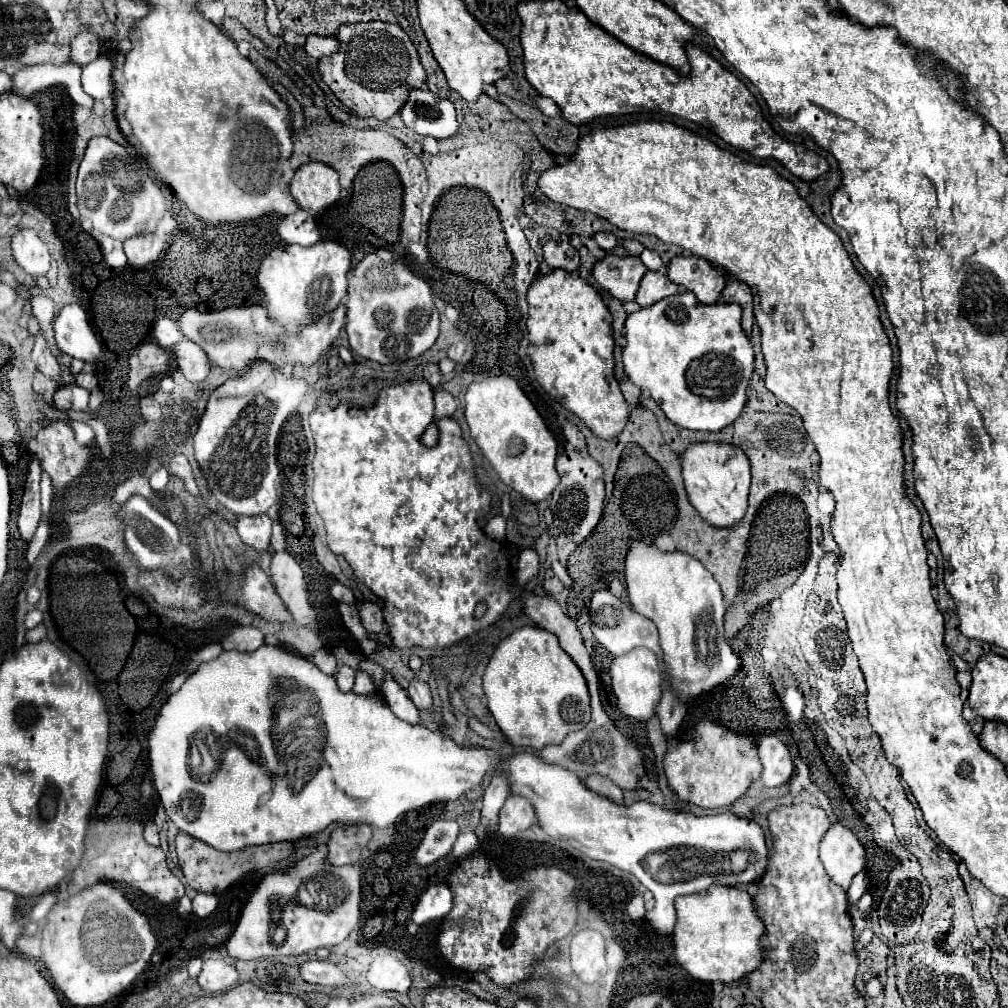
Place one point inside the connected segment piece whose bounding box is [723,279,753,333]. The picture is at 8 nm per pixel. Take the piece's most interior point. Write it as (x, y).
(736, 291)

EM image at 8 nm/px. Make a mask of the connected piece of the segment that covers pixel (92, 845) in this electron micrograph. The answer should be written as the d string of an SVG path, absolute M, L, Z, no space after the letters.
M97 817L91 821L85 837L85 853L79 867L71 875L69 891L77 893L101 879L121 887L131 885L143 891L145 895L161 901L163 905L175 905L175 901L185 893L183 883L169 871L161 847L153 847L143 839L143 823L125 817L119 819Z

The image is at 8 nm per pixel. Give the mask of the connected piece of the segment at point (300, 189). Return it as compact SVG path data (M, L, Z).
M323 163L303 165L291 181L291 195L295 201L307 201L309 211L319 213L333 205L341 195L337 171Z

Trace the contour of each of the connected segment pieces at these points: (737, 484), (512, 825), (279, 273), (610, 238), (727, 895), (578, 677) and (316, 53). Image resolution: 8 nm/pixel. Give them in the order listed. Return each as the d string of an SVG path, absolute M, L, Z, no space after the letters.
M695 443L681 455L685 489L691 505L715 527L733 527L747 511L751 467L743 449L727 443Z
M511 795L499 811L497 831L503 837L515 837L517 833L529 829L535 823L537 823L537 815L535 815L533 805L529 803L529 799Z
M319 241L311 247L289 245L279 257L263 259L259 267L259 287L265 293L267 309L273 321L283 323L287 331L295 333L325 311L333 311L347 295L347 271L351 269L351 253L335 241Z
M597 233L597 235L595 235L595 241L597 241L599 247L605 249L605 251L611 251L611 249L617 247L617 237L615 237L613 233Z
M711 885L703 893L695 895L681 895L675 899L675 911L677 911L677 923L673 929L673 947L675 947L675 959L679 965L685 965L685 971L705 983L735 983L741 981L747 973L751 973L761 961L763 961L763 951L759 947L759 935L765 933L763 921L755 913L753 897L737 887L727 887L727 885Z
M521 627L495 647L483 675L483 689L487 709L513 747L531 747L537 751L545 745L559 745L567 733L579 731L589 723L589 691L585 677L573 659L559 647L557 637L541 627Z
M311 35L311 37L307 37L305 51L309 53L309 57L321 59L321 57L337 53L339 51L339 41L337 41L337 37L317 37L317 35Z

